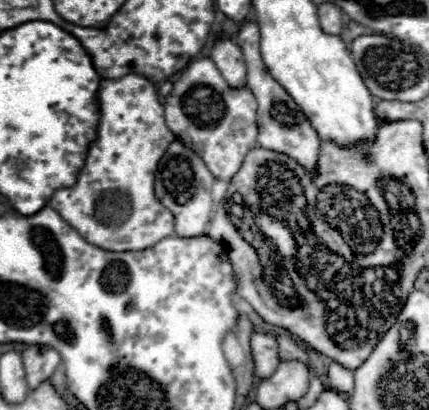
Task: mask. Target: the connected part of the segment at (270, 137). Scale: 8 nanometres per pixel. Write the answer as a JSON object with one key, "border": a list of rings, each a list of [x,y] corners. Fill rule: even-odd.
{"border":[[[245,24],[237,36],[237,44],[245,54],[249,90],[255,94],[255,98],[259,102],[259,110],[257,110],[259,138],[257,138],[257,142],[267,150],[273,150],[273,152],[279,152],[279,154],[285,154],[285,156],[297,160],[309,176],[317,176],[317,156],[319,156],[321,138],[317,136],[317,130],[309,124],[307,116],[297,108],[293,98],[267,72],[267,68],[261,60],[261,52],[259,52],[259,26]]]}

